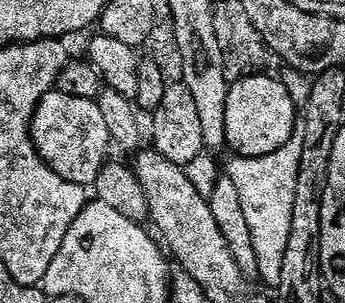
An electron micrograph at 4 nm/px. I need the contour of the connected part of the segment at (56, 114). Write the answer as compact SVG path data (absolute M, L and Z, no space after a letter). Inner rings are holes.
M57 91L44 94L34 112L30 136L38 154L54 168L60 179L68 179L68 183L83 187L93 186L111 156L110 132L104 123L104 115L100 115L97 100L80 99L76 95L64 95Z

